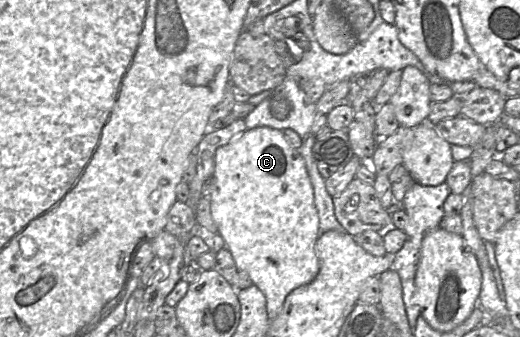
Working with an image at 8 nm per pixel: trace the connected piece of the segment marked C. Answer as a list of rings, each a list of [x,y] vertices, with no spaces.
[[[257,127],[246,129],[237,138],[217,149],[215,154],[215,167],[212,177],[214,188],[210,196],[212,216],[217,224],[218,232],[225,241],[225,247],[231,252],[238,270],[245,271],[266,297],[267,314],[270,321],[281,313],[286,297],[296,288],[312,282],[319,270],[320,262],[315,252],[316,241],[319,237],[319,216],[314,204],[313,186],[308,176],[303,157],[297,149],[292,148],[282,131]]]

